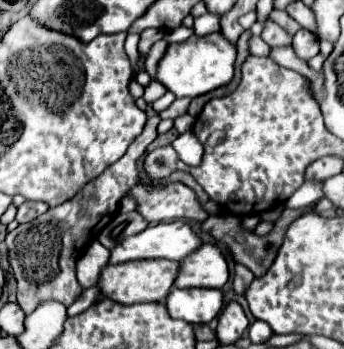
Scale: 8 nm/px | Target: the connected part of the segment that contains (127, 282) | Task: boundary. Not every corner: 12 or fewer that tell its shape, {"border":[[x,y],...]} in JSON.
{"border":[[178,263],[106,265],[98,287],[118,303],[164,301]]}

